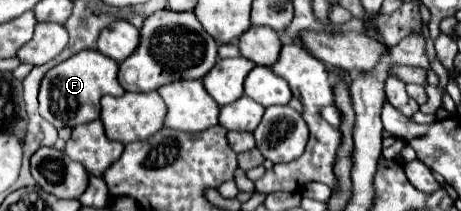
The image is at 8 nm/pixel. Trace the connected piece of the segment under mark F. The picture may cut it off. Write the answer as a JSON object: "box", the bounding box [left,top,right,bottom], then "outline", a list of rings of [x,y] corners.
{"box":[40,49,124,127],"outline":[[[94,49],[80,51],[60,65],[52,67],[40,85],[40,115],[50,121],[54,127],[76,127],[98,119],[100,115],[100,97],[102,95],[124,95],[124,89],[118,83],[118,63],[100,55]]]}

